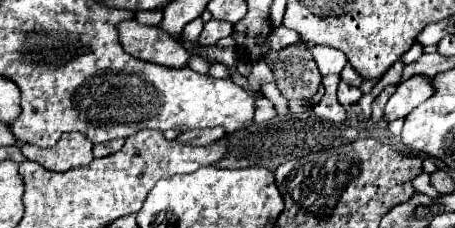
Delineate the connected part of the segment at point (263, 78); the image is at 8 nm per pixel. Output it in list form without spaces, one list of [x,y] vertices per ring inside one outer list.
[[[260,57],[258,61],[254,61],[252,65],[252,73],[247,78],[249,85],[252,85],[256,91],[260,89],[262,83],[268,83],[268,81],[274,81],[274,75],[270,73],[270,67],[266,63],[264,57]]]

